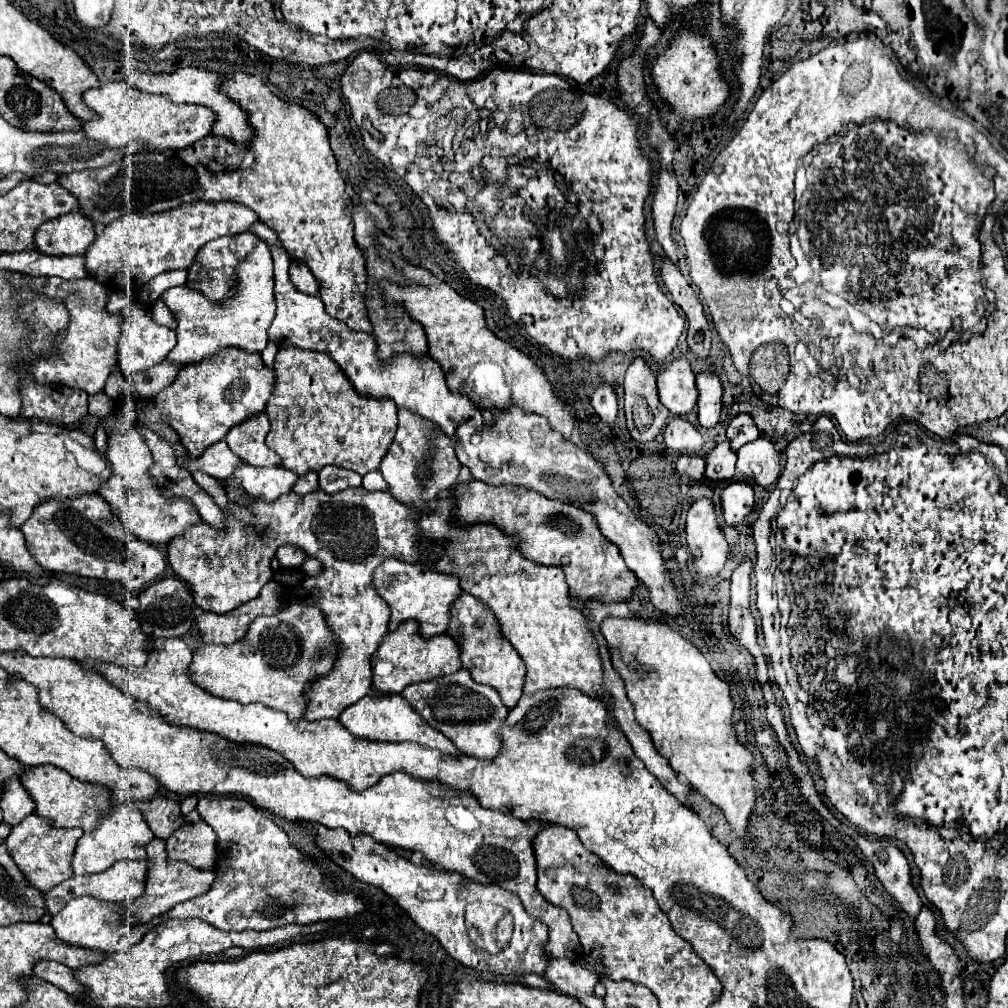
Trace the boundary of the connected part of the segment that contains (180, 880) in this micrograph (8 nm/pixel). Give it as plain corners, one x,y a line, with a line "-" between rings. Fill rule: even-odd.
154,838
148,844
148,872
146,872
146,888
144,894
136,900
136,902
124,902
124,910
128,916
128,920
138,926
138,924
146,924
156,916
166,914
170,908
174,908
180,902
186,902
202,892
206,892
210,888
210,884
214,882
214,870
202,872
192,868
188,862
174,862
170,858
166,858
166,842

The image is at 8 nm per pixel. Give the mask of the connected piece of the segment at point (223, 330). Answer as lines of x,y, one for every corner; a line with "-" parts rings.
258,242
254,252
246,256
246,260
236,268
238,276
238,294
224,302
214,304
206,300
202,294
194,292
188,286
176,286
164,292
162,300
170,306
172,314
178,318
176,338
178,344
166,356
164,362
176,366
190,366
200,364
202,360
220,354
226,348
240,348
244,352
262,352
268,344
266,328
274,318
276,304
274,304
274,276
272,276
272,256
264,242

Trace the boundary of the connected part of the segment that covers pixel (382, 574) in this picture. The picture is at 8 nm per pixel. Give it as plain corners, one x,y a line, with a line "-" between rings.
386,560
386,564
382,564
382,568
378,568
374,576
374,586
392,608
388,628
396,628
406,620
416,620
420,636
424,640
446,632
446,624
450,622
450,604
462,592
458,578
436,570
422,572
422,568
414,568
412,564
406,564
402,560

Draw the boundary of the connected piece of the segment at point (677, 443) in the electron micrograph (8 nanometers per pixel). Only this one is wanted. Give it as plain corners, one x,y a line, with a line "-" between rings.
674,418
664,428
664,442
670,450
676,450
680,454
698,454
704,446
702,434
686,420

